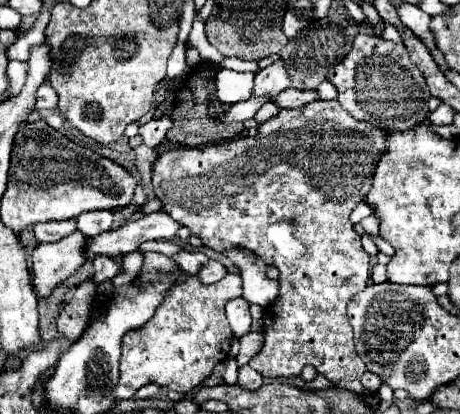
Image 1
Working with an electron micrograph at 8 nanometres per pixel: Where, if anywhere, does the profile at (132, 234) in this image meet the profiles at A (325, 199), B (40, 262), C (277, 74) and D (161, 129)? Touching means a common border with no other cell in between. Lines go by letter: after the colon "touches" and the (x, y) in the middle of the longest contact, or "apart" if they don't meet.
A: touches (171, 217)
B: touches (83, 248)
C: apart
D: apart

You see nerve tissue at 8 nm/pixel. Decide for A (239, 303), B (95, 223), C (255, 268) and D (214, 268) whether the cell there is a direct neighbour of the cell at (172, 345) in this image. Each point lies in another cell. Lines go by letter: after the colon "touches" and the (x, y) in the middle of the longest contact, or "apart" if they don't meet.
A: touches (226, 316)
B: apart
C: touches (241, 283)
D: touches (205, 283)

